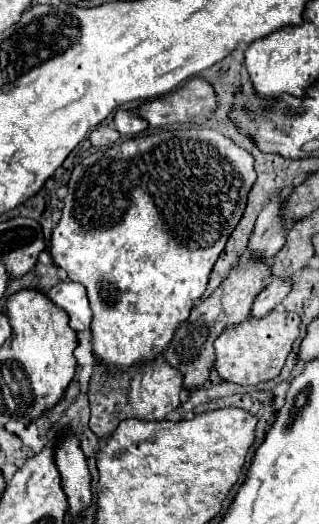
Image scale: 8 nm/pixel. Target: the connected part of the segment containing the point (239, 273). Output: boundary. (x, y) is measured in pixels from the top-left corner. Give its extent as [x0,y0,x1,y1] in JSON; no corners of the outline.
[162,253,270,391]

